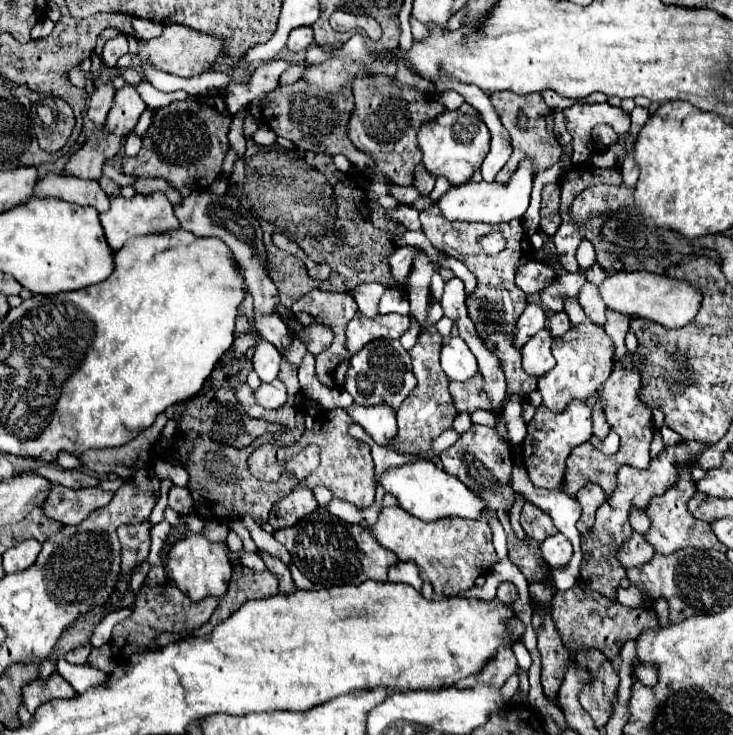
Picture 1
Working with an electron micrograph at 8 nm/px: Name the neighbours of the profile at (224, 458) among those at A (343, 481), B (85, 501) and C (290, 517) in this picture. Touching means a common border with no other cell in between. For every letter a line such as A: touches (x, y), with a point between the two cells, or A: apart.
A: touches (318, 463)
B: apart
C: touches (281, 498)

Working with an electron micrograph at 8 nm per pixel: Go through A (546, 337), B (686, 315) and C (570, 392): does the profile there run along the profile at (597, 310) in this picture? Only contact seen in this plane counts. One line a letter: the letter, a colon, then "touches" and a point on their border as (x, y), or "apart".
A: apart
B: touches (600, 297)
C: touches (586, 315)

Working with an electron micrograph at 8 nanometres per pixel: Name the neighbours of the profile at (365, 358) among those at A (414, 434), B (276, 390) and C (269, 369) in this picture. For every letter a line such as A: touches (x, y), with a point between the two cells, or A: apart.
A: touches (415, 379)
B: apart
C: apart

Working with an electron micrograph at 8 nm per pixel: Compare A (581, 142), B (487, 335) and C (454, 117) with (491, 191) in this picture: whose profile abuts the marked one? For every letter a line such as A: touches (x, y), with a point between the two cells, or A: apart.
A: apart
B: touches (472, 221)
C: touches (461, 184)

